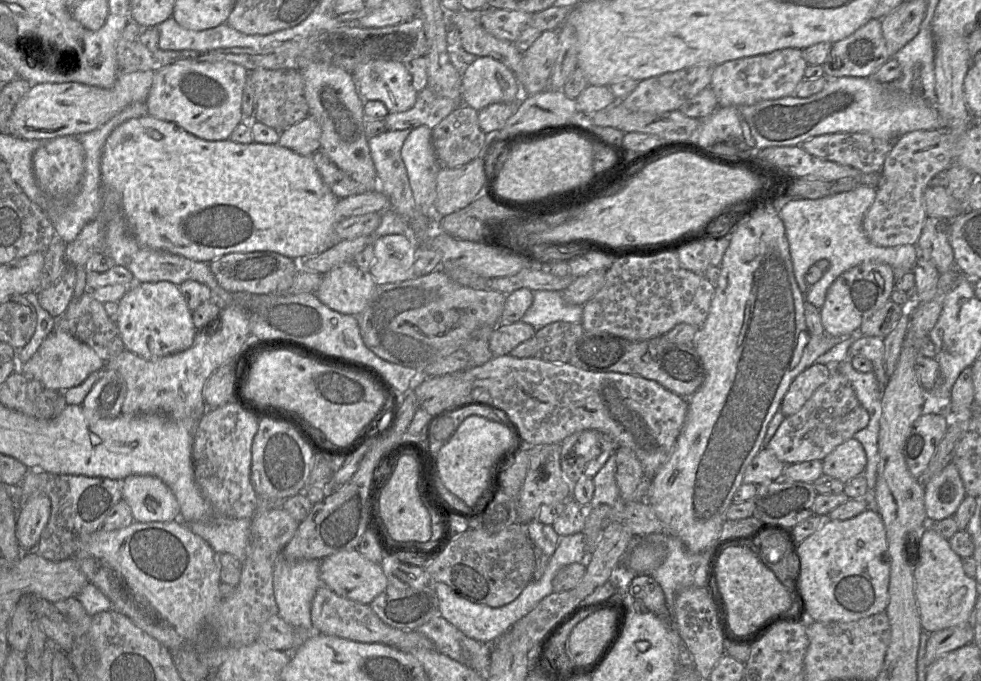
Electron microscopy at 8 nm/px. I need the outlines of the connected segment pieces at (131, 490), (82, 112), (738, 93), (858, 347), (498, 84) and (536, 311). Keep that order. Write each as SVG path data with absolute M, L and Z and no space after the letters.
M131 475L121 482L122 498L131 509L134 521L170 522L179 520L180 507L170 488L159 478L148 475Z
M120 71L111 88L78 82L33 84L17 102L8 123L8 134L22 139L48 140L60 136L79 136L104 125L134 102L146 102L154 71Z
M780 49L768 54L730 60L716 66L709 87L713 90L719 107L750 106L764 100L793 95L797 85L804 79L807 66L802 50Z
M863 336L850 346L848 356L849 359L854 357L864 357L872 362L872 372L875 374L878 381L883 398L883 391L889 381L889 377L885 371L883 339L879 337Z
M478 57L462 74L462 103L476 111L501 102L514 102L522 99L522 89L515 74L493 57Z
M533 291L533 302L522 317L524 323L532 325L535 330L556 322L581 323L583 305L568 304L563 300L563 291Z

